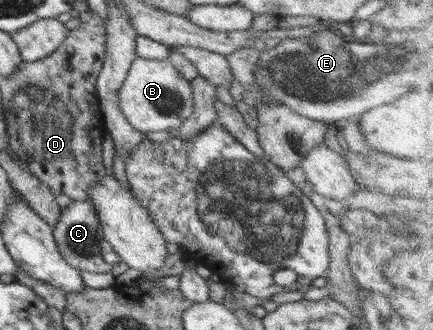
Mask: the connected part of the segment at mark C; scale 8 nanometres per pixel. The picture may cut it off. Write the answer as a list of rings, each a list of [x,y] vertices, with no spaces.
[[[74,201],[61,211],[60,220],[52,228],[52,234],[63,260],[79,271],[95,273],[111,272],[114,264],[120,262],[113,246],[105,242],[102,236],[95,209],[85,201]]]

